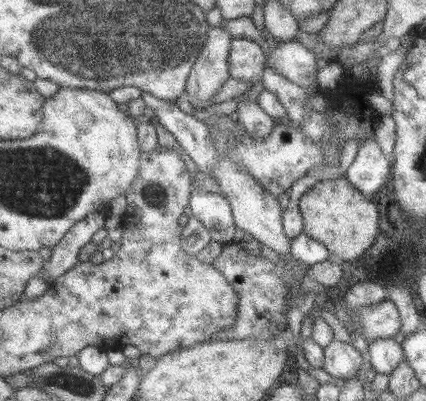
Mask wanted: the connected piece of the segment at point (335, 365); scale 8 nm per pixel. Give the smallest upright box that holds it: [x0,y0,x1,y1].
[322,339,366,380]

